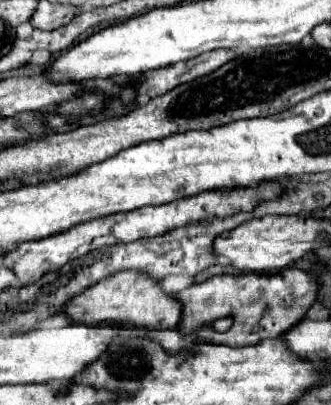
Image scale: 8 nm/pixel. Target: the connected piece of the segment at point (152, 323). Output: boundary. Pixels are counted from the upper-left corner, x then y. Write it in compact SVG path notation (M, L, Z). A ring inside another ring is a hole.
M120 271L92 285L84 293L76 295L68 303L66 313L74 323L86 323L86 325L96 325L100 321L116 321L140 329L172 329L180 323L182 305L174 295L164 293L160 281L154 281L148 273Z

